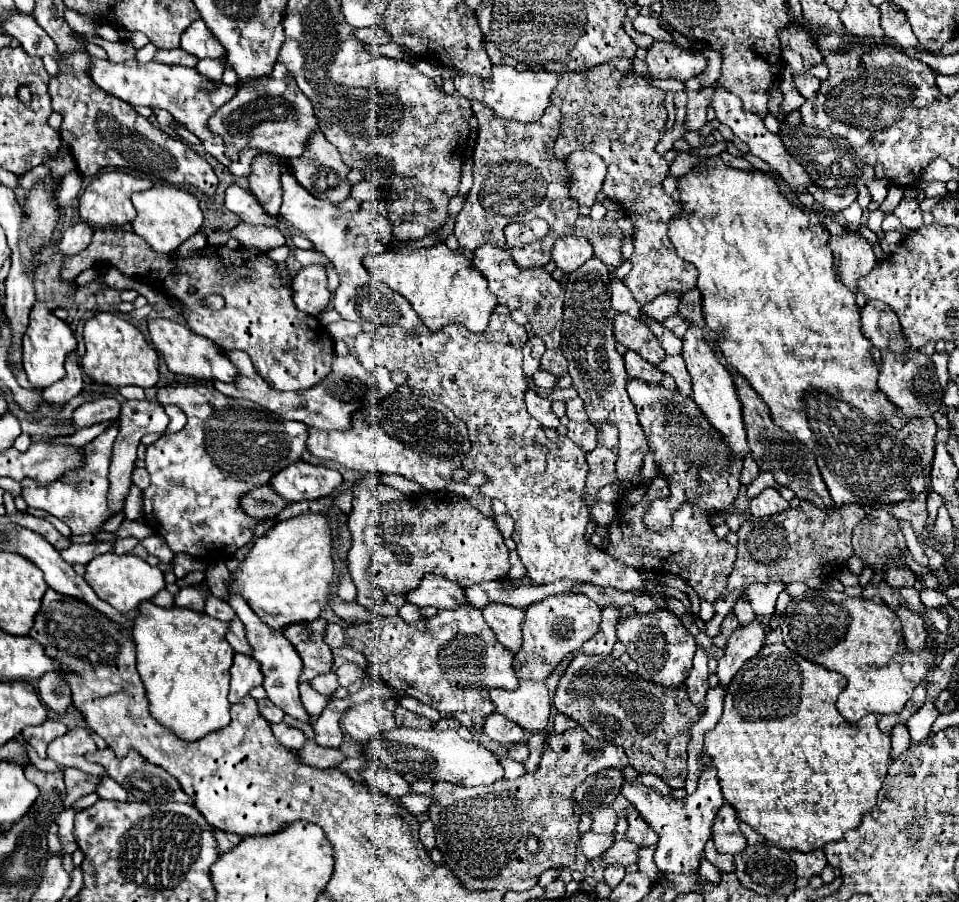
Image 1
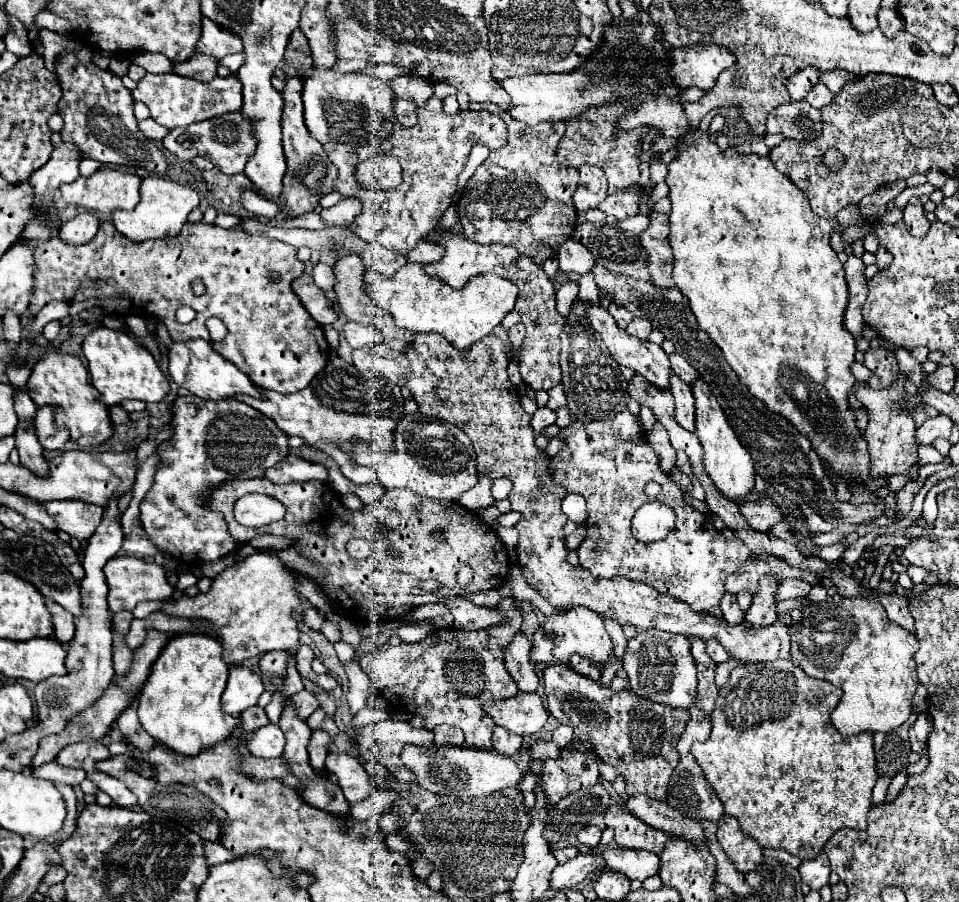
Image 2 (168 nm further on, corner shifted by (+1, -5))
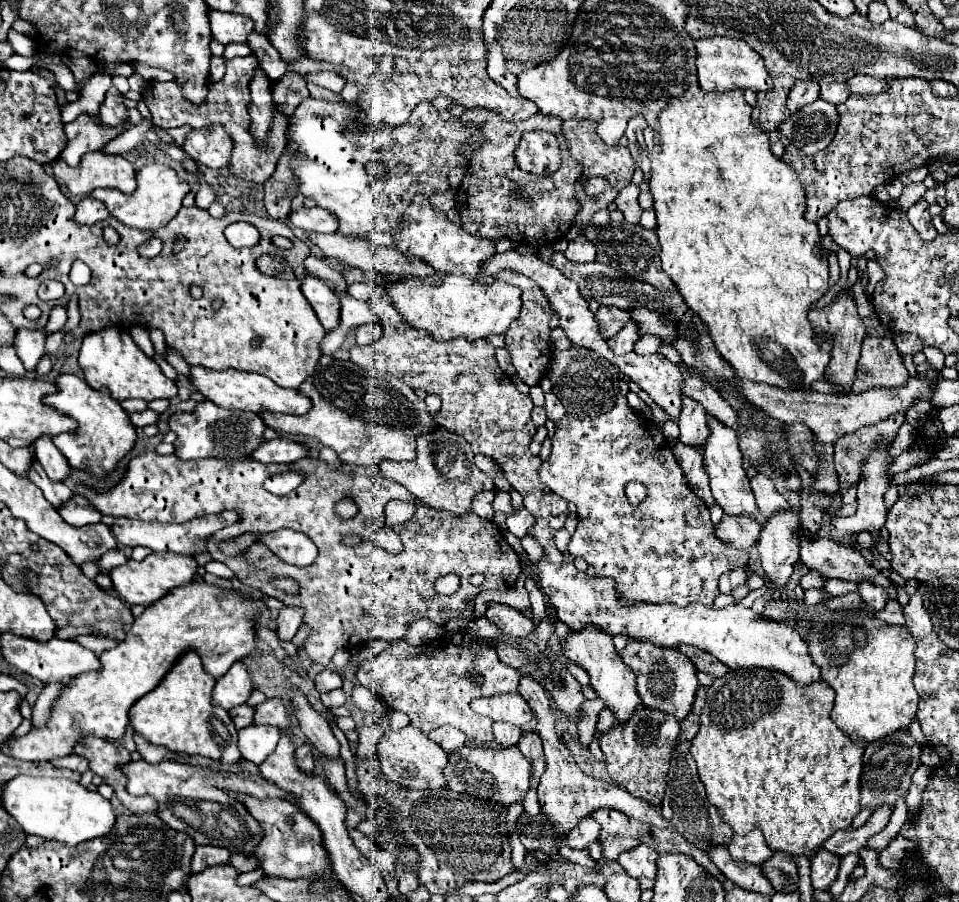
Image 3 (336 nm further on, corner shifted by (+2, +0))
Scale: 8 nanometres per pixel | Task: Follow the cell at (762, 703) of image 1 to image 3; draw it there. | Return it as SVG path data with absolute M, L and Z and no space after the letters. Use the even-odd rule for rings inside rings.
M734 669L734 671L728 671L724 677L714 679L714 683L708 687L706 705L702 709L702 715L700 715L702 717L700 719L700 731L692 739L690 753L698 765L698 775L706 787L708 799L718 807L722 819L734 829L736 835L746 835L752 829L760 829L764 833L770 849L784 851L790 855L810 857L838 829L852 827L852 819L860 813L860 775L862 775L862 753L864 753L866 743L862 739L852 741L832 723L832 719L830 719L832 705L834 705L834 689L826 681L814 681L810 685L798 685L786 673L772 671L772 669Z

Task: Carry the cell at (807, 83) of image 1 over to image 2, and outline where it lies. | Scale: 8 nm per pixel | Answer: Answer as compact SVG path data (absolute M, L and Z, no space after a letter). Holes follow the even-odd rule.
M815 84L813 88L811 88L811 92L807 94L807 102L811 104L811 106L815 106L815 108L823 108L823 106L827 106L831 100L835 98L835 94L825 86L825 84Z

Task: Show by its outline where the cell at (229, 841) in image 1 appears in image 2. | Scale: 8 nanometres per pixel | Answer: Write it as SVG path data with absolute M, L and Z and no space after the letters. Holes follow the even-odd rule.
M205 842L205 860L207 860L207 866L215 866L215 864L235 860L235 854L231 854L231 850L227 850L223 844Z

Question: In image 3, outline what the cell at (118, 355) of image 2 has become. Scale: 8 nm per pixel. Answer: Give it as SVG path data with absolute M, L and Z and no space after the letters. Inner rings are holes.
M108 327L98 333L84 335L78 363L84 371L86 383L94 389L106 387L110 391L110 397L116 401L124 401L130 397L138 397L144 401L172 399L178 393L174 381L168 379L160 371L160 367L134 343L134 339L130 337L130 333L126 329Z

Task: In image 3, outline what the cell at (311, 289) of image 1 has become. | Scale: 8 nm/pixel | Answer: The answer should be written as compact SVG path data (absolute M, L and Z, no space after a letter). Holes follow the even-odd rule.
M306 275L302 279L302 293L312 305L312 309L316 311L326 331L334 329L340 323L340 301L338 301L338 295L326 285L326 281Z

